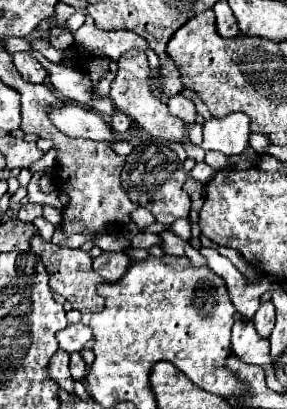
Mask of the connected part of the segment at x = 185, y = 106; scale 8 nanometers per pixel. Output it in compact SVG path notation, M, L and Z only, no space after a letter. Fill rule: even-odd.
M182 94L172 96L168 100L168 108L170 108L170 112L174 116L182 118L186 124L194 124L196 122L196 108L194 108L194 104L188 98L184 98Z

